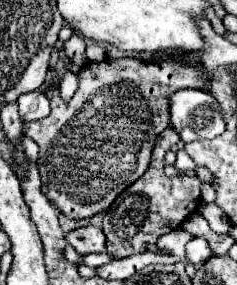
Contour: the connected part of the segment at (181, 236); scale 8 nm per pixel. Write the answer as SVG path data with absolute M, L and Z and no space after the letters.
M179 228L179 230L173 230L173 232L165 234L165 236L161 236L161 240L157 242L157 246L159 246L159 248L169 248L169 250L173 250L173 258L179 260L179 258L185 256L185 244L187 244L191 238L193 238L193 234L189 234L189 232L185 232L183 228Z

